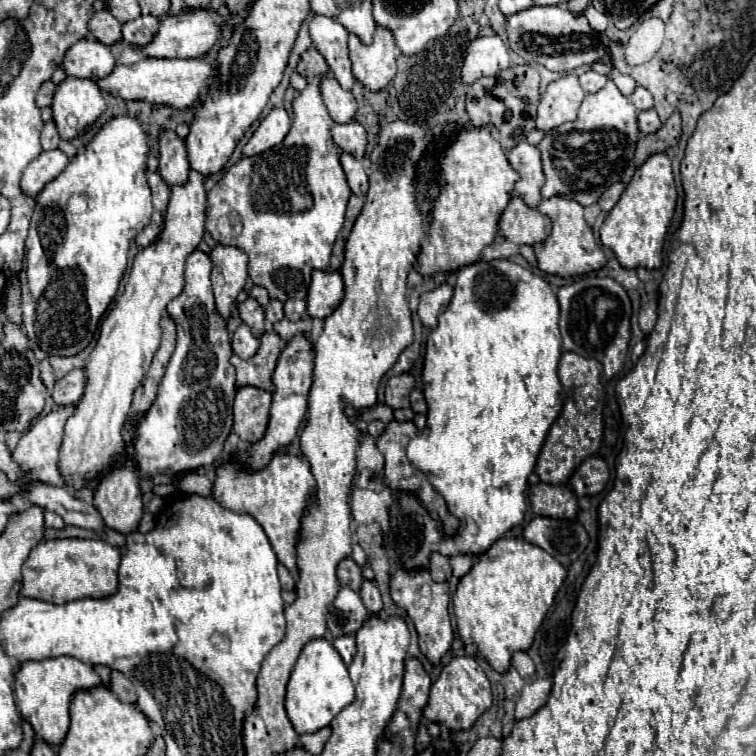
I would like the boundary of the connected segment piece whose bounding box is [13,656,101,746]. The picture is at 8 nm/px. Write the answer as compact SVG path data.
M57 656L45 660L27 660L15 672L15 698L23 718L33 726L33 730L49 744L59 746L69 730L69 718L65 712L69 710L69 702L77 690L99 686L101 678L93 666L73 658L73 656Z

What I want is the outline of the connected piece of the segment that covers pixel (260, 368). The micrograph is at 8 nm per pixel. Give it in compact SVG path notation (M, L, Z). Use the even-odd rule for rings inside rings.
M265 332L261 336L259 352L249 360L239 360L239 356L231 356L231 364L237 372L237 388L241 386L257 386L263 390L273 390L271 374L275 370L277 358L283 350L283 340L277 332Z

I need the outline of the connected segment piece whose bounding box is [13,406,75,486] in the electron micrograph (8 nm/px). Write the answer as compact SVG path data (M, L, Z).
M59 406L57 410L51 410L47 416L39 418L27 434L21 436L17 448L13 450L15 460L19 460L19 464L23 464L23 468L27 468L27 472L35 472L35 476L39 476L39 480L47 480L49 484L65 486L65 478L61 476L61 470L59 470L59 450L61 450L61 442L63 442L65 422L73 412L75 412L75 406Z

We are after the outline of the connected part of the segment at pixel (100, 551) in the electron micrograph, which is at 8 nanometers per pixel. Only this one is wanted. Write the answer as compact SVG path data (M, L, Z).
M53 538L35 546L23 564L21 596L37 598L53 604L65 604L87 596L103 598L117 592L117 570L121 554L119 548L105 540L83 538Z

